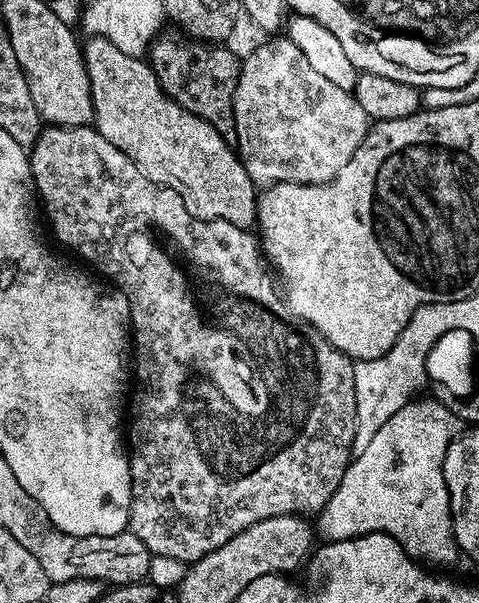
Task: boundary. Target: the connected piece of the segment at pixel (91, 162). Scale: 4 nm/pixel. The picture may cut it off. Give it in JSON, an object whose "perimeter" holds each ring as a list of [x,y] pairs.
{"perimeter":[[[92,125],[45,126],[30,148],[28,164],[32,170],[35,194],[48,210],[48,219],[52,222],[52,231],[56,234],[57,241],[65,243],[70,250],[77,251],[85,259],[85,264],[93,263],[97,267],[95,270],[105,280],[115,284],[128,298],[130,305],[134,340],[134,390],[130,395],[130,422],[126,427],[126,443],[130,448],[128,464],[132,478],[132,500],[128,514],[128,530],[132,535],[138,537],[142,545],[146,545],[151,555],[174,557],[174,561],[191,565],[206,557],[206,553],[214,553],[214,549],[226,545],[230,537],[238,537],[242,529],[250,529],[250,525],[266,521],[266,517],[312,517],[320,512],[326,501],[334,497],[348,464],[354,458],[352,442],[356,424],[356,363],[348,355],[343,355],[337,347],[330,345],[330,341],[326,341],[326,337],[322,337],[318,329],[292,314],[291,307],[284,302],[281,292],[274,286],[269,264],[262,254],[257,236],[251,230],[230,225],[230,221],[225,219],[193,217],[186,209],[182,197],[174,193],[174,189],[161,187],[159,183],[150,181],[140,172],[138,165],[134,165],[134,161],[130,161],[130,157],[122,153],[122,149],[110,145],[110,141],[106,141],[106,137],[102,137],[102,133]]]}

